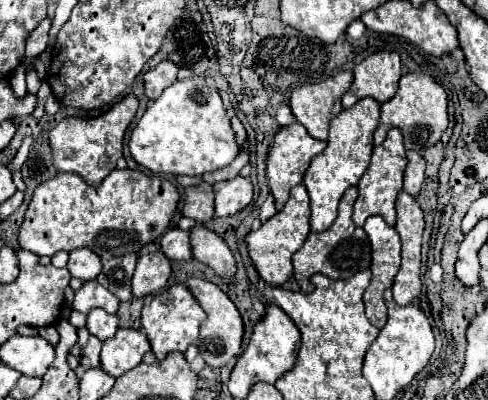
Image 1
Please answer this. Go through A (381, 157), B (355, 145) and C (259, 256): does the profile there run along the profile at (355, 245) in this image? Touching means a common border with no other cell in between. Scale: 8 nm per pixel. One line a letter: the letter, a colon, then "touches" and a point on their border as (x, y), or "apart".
A: touches (353, 209)
B: touches (337, 213)
C: touches (296, 250)

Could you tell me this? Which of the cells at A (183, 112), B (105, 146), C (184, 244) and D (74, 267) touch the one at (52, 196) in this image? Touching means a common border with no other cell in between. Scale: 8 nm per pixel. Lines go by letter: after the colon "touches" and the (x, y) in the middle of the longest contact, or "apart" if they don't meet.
A: touches (155, 174)
B: touches (86, 181)
C: touches (162, 235)
D: touches (90, 249)

